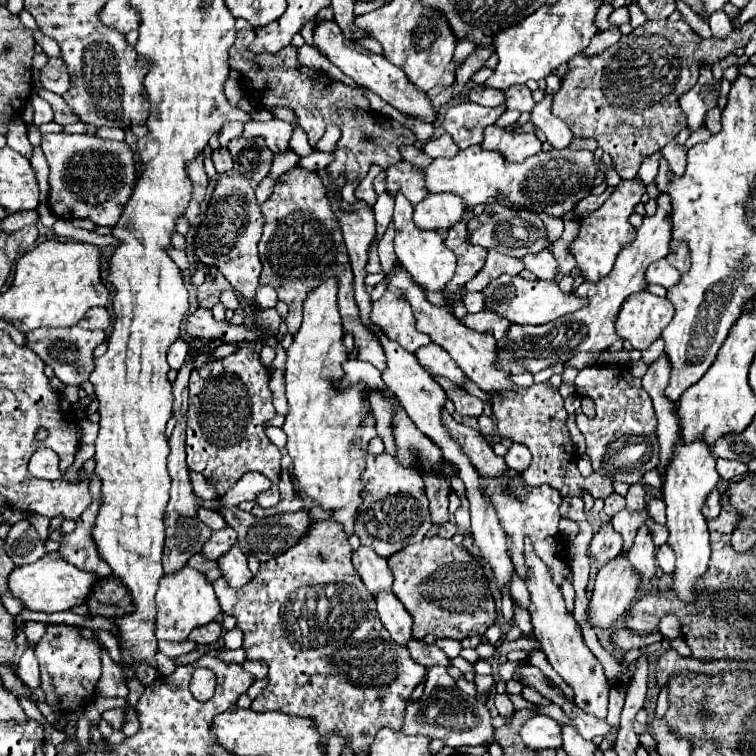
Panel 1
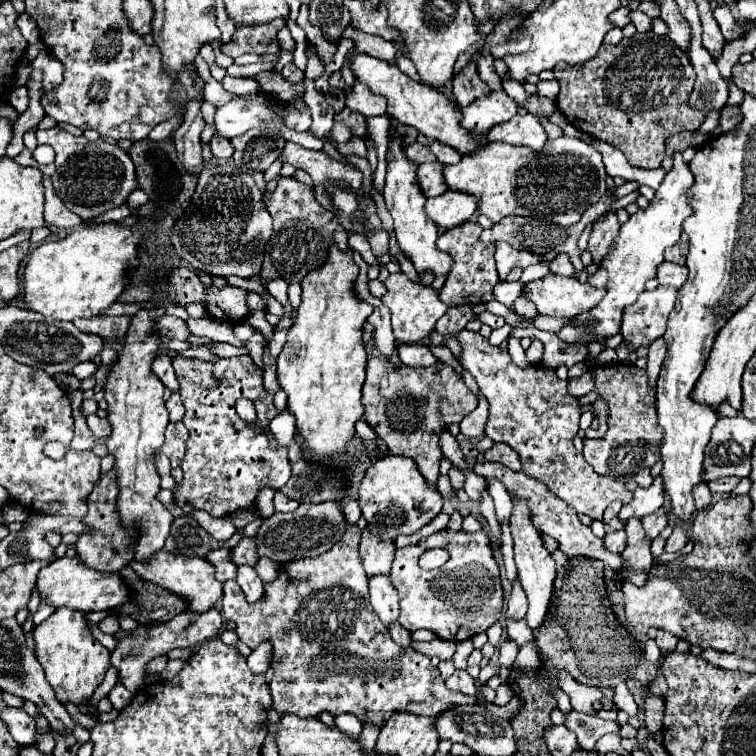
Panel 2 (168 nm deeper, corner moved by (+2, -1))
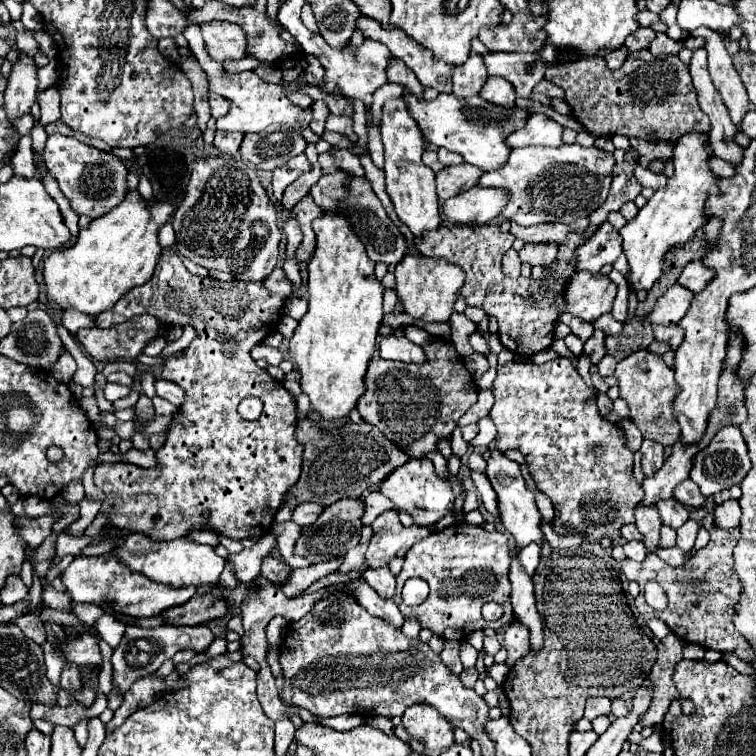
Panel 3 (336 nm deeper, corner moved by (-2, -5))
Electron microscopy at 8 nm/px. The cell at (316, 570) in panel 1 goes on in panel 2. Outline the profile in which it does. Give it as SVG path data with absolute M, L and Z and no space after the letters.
M347 525L345 527L345 535L341 537L341 541L337 541L337 545L333 545L325 555L319 555L315 559L299 559L299 561L289 561L285 565L279 567L277 571L277 577L269 583L265 583L265 599L261 599L261 603L249 603L243 595L243 591L239 589L239 585L235 581L225 581L223 583L223 617L225 619L231 619L237 623L237 635L239 639L245 643L245 645L259 645L263 641L271 641L273 645L273 681L269 683L269 689L271 689L271 697L273 697L273 709L283 715L283 713L293 713L297 717L319 717L319 713L327 711L331 713L333 717L341 715L341 713L351 713L355 715L363 725L375 725L375 727L381 727L385 725L387 717L395 711L409 711L409 713L417 713L417 715L429 715L429 717L437 717L441 711L449 709L451 705L463 705L463 703L477 703L477 699L471 699L463 693L455 693L455 691L449 691L439 675L439 669L433 667L429 663L429 657L425 657L423 653L417 653L415 649L407 647L399 647L397 643L393 643L389 631L383 627L383 623L377 619L373 607L369 607L369 591L367 591L367 575L361 567L361 559L359 559L359 531L353 527L353 525Z

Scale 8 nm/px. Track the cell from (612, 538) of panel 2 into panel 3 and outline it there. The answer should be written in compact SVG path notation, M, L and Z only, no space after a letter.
M627 541L623 545L623 549L625 549L625 555L629 559L633 559L633 561L643 561L647 557L647 553L649 553L647 547L641 541Z

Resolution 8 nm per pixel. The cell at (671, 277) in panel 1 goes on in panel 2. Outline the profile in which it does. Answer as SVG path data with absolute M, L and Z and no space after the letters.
M665 261L661 263L661 267L657 267L657 281L659 285L671 285L679 289L687 281L687 267Z

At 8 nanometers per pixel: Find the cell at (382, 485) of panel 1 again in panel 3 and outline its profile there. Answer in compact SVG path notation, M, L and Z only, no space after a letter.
M411 459L399 469L395 469L383 483L381 483L381 493L389 497L397 507L405 509L417 525L433 525L439 519L443 519L451 509L455 501L453 487L449 479L441 477L435 473L433 463L429 459Z

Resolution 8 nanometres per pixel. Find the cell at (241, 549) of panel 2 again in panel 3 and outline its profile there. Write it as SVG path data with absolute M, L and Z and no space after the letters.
M267 557L267 559L263 561L263 565L261 565L261 573L263 573L263 577L269 579L271 583L283 585L283 583L289 579L291 569L289 569L285 563L281 563L281 561L273 559L273 557Z

